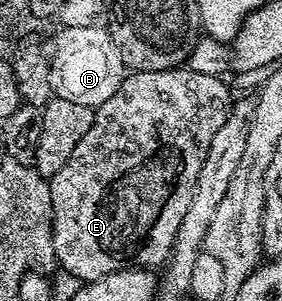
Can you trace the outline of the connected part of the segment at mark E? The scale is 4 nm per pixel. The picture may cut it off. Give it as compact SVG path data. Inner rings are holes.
M189 68L161 70L160 72L139 70L127 73L126 77L122 79L120 88L116 92L112 92L112 96L108 100L104 100L104 104L96 107L92 128L88 128L88 132L80 139L80 144L76 144L76 148L72 152L72 156L68 156L64 168L60 168L60 172L56 172L53 178L49 179L50 191L52 192L52 216L54 217L53 257L58 258L59 264L72 277L79 278L77 280L79 283L95 282L121 270L162 268L167 265L173 252L177 229L180 228L181 221L188 214L189 205L192 204L194 189L197 188L197 177L204 164L205 156L208 155L212 136L219 131L230 112L232 97L230 98L230 90L221 82L222 80L219 75L196 72Z

